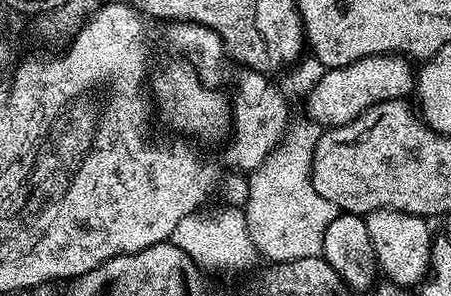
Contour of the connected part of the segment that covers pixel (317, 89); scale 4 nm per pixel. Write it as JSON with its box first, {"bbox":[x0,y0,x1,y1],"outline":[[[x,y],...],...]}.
{"bbox":[305,55,417,128],"outline":[[[389,55],[366,56],[349,66],[329,68],[321,82],[317,82],[317,86],[313,86],[305,98],[305,104],[308,104],[306,115],[320,126],[336,128],[357,118],[374,104],[410,97],[410,92],[412,95],[417,84],[416,73],[413,68],[411,72],[410,66],[412,67],[406,59]]]}

